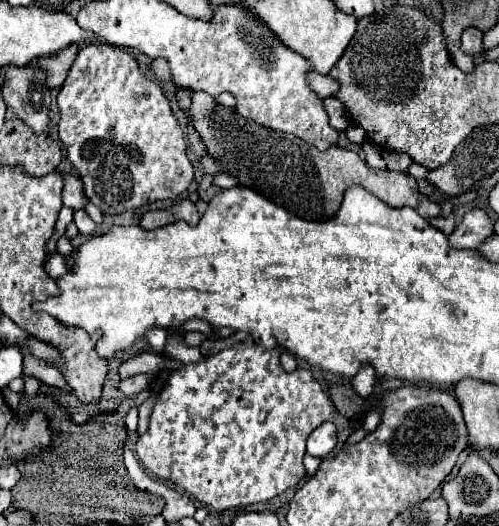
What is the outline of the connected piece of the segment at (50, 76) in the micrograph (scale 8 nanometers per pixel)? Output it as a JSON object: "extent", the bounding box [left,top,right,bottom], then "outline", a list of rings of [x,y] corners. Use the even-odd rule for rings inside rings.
{"extent":[39,46,79,88],"outline":[[[67,46],[67,50],[61,50],[59,54],[51,54],[51,58],[39,58],[39,66],[47,72],[47,86],[49,88],[59,88],[65,78],[67,72],[77,56],[79,46]]]}

